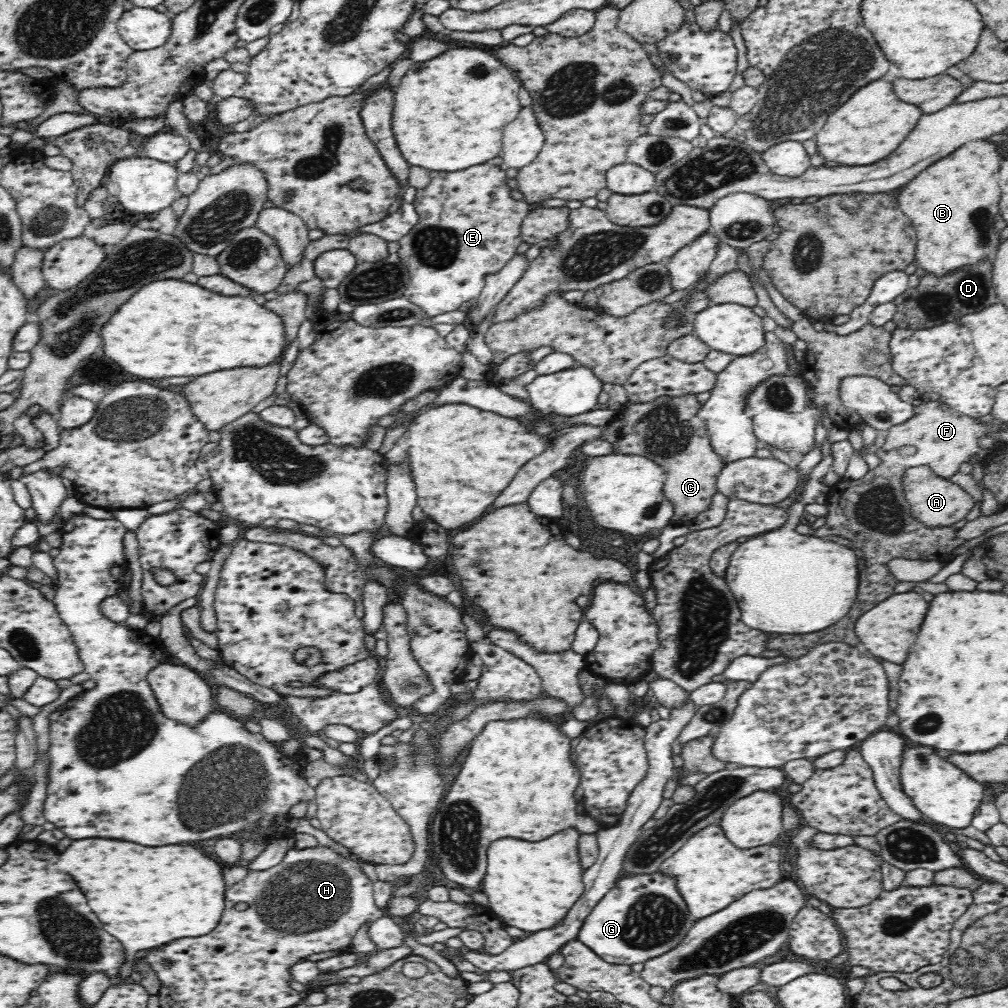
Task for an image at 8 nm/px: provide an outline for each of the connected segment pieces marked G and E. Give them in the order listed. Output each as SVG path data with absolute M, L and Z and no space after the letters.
M662 873L639 874L636 877L620 877L614 889L592 910L592 914L584 920L576 941L585 944L594 954L610 964L632 966L638 962L646 962L652 958L670 952L682 943L696 920L692 918L687 905L684 904L680 892L676 889L676 881Z
M492 163L476 164L460 172L431 172L430 176L430 184L418 189L413 201L419 223L399 240L397 252L409 272L409 284L403 297L423 309L428 318L458 310L464 302L479 297L486 284L486 276L500 272L516 255L516 248L523 242L522 221L533 207L524 199L512 198L506 174Z

